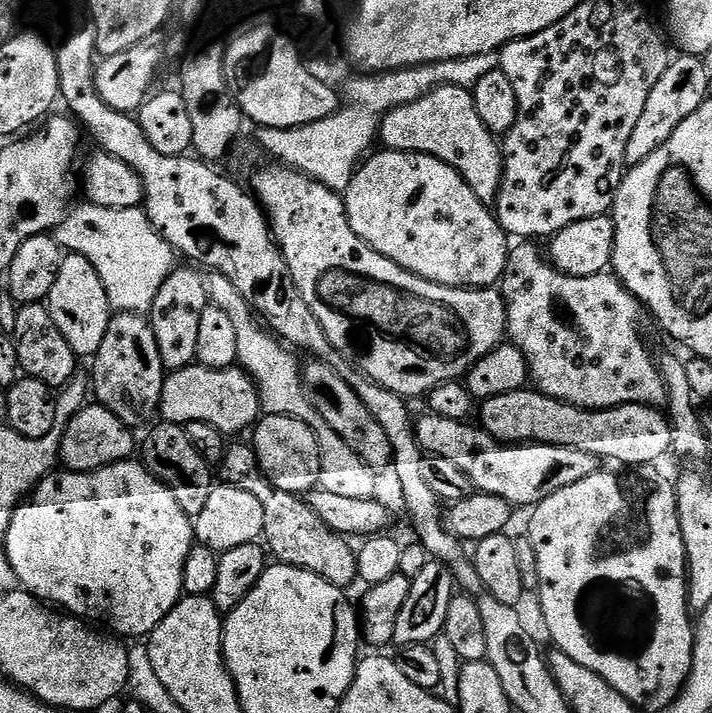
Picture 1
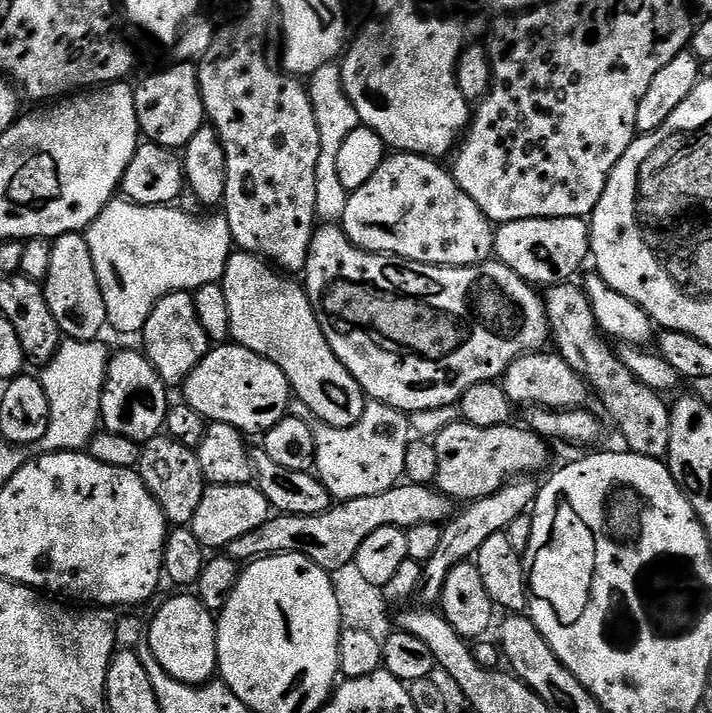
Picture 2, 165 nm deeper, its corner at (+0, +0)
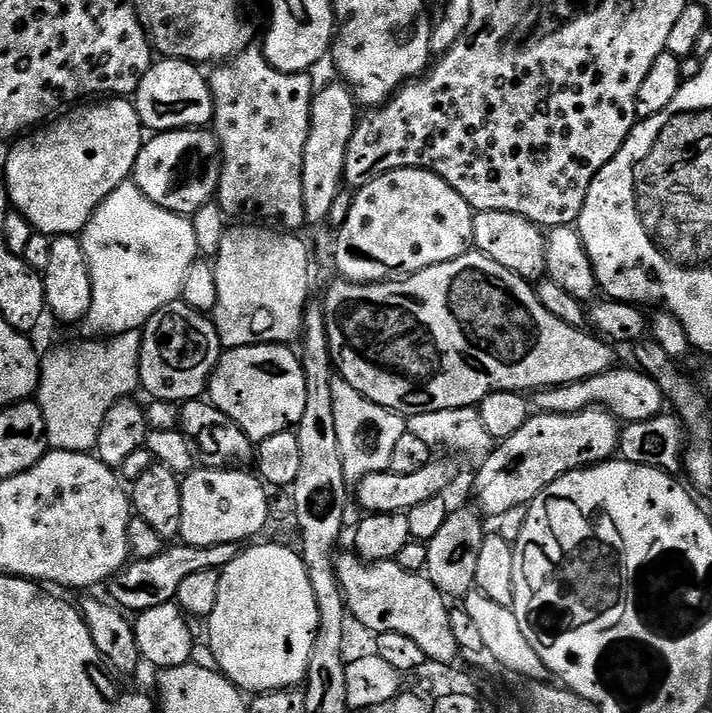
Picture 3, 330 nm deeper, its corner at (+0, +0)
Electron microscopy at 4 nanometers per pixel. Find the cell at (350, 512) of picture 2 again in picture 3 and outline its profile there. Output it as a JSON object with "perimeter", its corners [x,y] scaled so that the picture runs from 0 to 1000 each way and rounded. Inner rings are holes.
{"perimeter":[[[257,760],[243,762],[240,766],[232,767],[230,774],[222,783],[187,784],[176,791],[173,799],[164,802],[154,815],[159,836],[156,840],[180,861],[216,856],[216,850],[233,850],[246,843],[250,822],[256,822],[261,809],[282,799],[308,802],[310,797],[323,794],[323,788],[329,788],[333,773],[333,764],[329,763],[267,766]]]}

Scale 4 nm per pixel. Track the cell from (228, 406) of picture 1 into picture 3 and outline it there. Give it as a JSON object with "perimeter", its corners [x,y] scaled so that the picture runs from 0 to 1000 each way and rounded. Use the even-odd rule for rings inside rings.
{"perimeter":[[[353,482],[310,492],[303,518],[292,529],[291,560],[317,581],[355,620],[414,602],[430,575],[430,525],[417,489],[403,482]]]}

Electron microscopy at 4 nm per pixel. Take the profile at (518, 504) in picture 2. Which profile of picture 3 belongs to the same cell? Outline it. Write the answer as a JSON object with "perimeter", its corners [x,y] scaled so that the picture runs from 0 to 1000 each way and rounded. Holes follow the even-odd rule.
{"perimeter":[[[847,572],[806,581],[747,581],[726,607],[701,619],[669,662],[669,701],[681,725],[699,727],[722,710],[740,710],[796,662],[861,644],[871,627],[872,590]]]}

